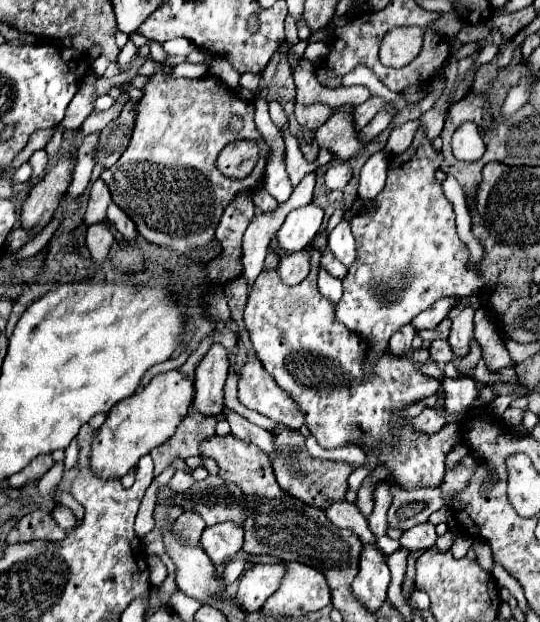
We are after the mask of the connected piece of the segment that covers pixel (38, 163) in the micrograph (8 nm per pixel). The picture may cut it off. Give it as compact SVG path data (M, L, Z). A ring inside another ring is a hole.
M42 149L42 151L36 151L36 153L30 157L28 163L32 165L32 177L38 177L40 171L44 171L46 165L48 165L48 155L46 155L46 151L44 151L44 149Z

